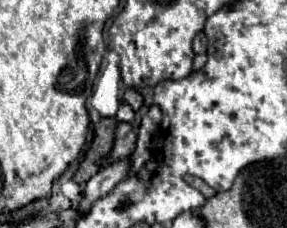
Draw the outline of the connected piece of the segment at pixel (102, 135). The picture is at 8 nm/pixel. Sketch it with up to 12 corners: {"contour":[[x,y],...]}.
{"contour":[[118,120],[96,126],[94,144],[86,152],[74,180],[88,182],[108,160]]}

